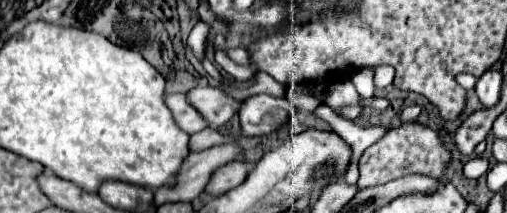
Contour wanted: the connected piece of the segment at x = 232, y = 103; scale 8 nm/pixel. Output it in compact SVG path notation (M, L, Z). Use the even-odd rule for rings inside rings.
M194 87L188 93L192 105L214 125L220 127L224 123L228 123L242 107L244 101L234 99L230 93L226 93L224 89L216 89L216 87Z

